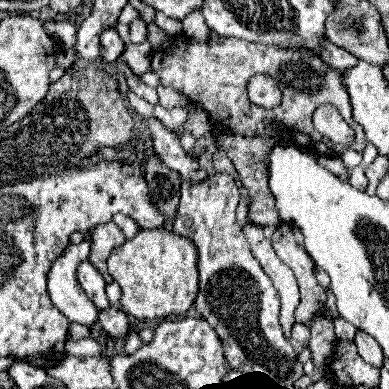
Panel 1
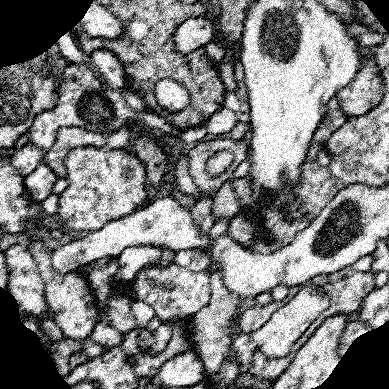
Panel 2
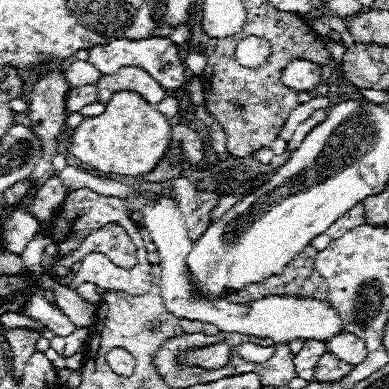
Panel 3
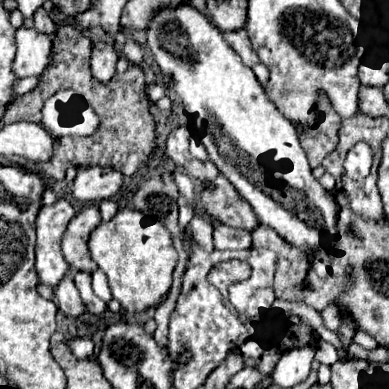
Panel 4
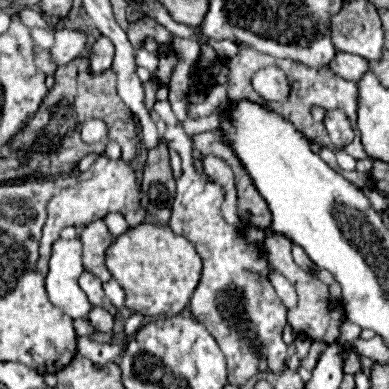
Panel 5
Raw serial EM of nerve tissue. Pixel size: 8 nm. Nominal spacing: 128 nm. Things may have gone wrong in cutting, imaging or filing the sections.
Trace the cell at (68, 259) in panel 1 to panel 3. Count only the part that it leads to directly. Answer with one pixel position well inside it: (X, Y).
(160, 59)

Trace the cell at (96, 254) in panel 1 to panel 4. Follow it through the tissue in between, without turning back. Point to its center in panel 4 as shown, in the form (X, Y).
(75, 244)

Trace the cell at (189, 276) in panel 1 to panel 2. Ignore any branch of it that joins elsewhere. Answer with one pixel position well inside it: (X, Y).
(104, 184)

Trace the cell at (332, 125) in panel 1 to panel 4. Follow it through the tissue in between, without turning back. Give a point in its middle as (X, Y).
(322, 140)

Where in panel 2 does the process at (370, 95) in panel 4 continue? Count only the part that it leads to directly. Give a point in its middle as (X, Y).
(382, 260)

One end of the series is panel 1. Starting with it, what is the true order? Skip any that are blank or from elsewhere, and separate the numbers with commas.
1, 5, 4, 3, 2

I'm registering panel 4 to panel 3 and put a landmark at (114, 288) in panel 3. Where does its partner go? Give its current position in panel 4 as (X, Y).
(275, 288)

